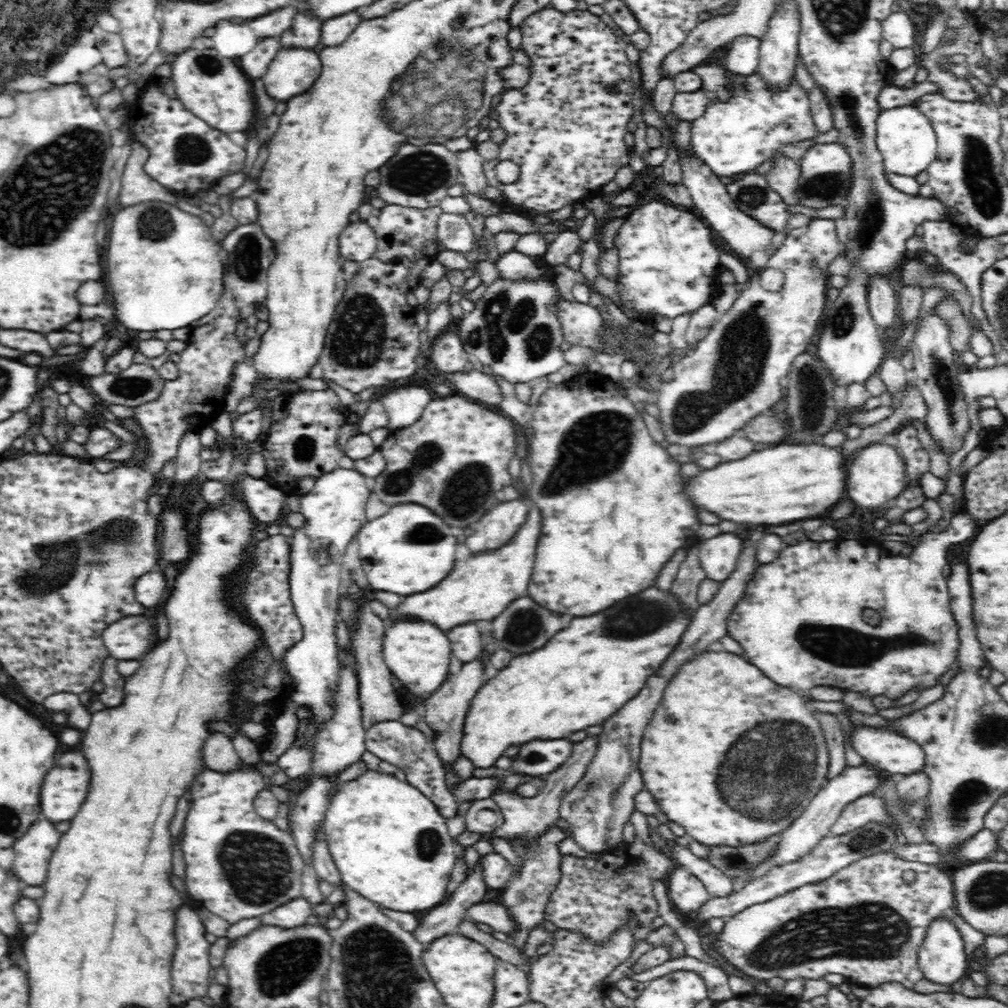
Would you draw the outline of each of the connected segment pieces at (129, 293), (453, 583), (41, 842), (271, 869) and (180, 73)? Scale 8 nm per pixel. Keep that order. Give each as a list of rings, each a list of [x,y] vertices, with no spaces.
[[[146,201],[120,210],[108,234],[106,270],[108,284],[112,288],[116,318],[130,330],[176,330],[192,326],[194,320],[206,316],[222,294],[225,276],[222,244],[212,237],[210,227],[195,216],[182,211],[176,205],[162,201]]]
[[[530,501],[528,505],[526,524],[518,529],[508,544],[454,563],[454,570],[450,576],[446,576],[446,580],[442,580],[442,584],[430,588],[430,592],[408,596],[396,608],[396,612],[389,610],[388,614],[392,614],[390,622],[394,622],[394,616],[402,616],[402,612],[414,612],[414,616],[422,616],[422,620],[434,620],[439,629],[449,631],[455,626],[473,623],[475,620],[492,620],[512,600],[524,595],[534,568],[538,536],[542,532],[540,509]]]
[[[42,816],[12,846],[16,860],[11,868],[19,880],[30,886],[40,886],[46,880],[52,852],[61,840],[61,833],[54,825]]]
[[[256,768],[229,773],[203,770],[194,778],[191,787],[194,802],[186,816],[182,852],[186,860],[186,874],[183,878],[193,897],[202,902],[204,909],[236,924],[244,918],[265,915],[266,912],[302,896],[303,858],[290,830],[281,830],[270,820],[264,820],[254,808],[257,795],[267,789],[269,782]]]
[[[187,49],[176,56],[172,62],[172,80],[175,93],[184,106],[198,118],[205,120],[214,129],[225,132],[248,132],[254,122],[256,106],[252,98],[252,88],[244,72],[216,49],[204,50]]]

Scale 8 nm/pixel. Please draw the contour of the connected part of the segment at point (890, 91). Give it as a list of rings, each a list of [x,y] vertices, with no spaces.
[[[927,80],[903,91],[901,87],[897,87],[894,84],[888,85],[881,92],[878,92],[878,110],[888,110],[890,108],[896,108],[897,106],[906,106],[906,104],[908,106],[915,106],[914,102],[920,96],[924,96],[924,93],[928,94],[928,92],[938,93],[938,86]]]

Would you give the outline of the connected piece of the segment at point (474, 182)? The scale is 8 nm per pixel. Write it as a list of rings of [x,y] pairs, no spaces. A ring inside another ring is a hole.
[[[464,149],[456,152],[457,167],[460,179],[463,181],[464,190],[472,194],[485,197],[485,190],[489,186],[489,180],[482,168],[482,157],[476,149]]]

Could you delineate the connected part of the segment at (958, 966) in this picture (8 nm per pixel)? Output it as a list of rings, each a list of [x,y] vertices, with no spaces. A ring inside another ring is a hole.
[[[934,919],[919,948],[918,967],[930,982],[951,986],[968,974],[962,935],[948,919]]]

